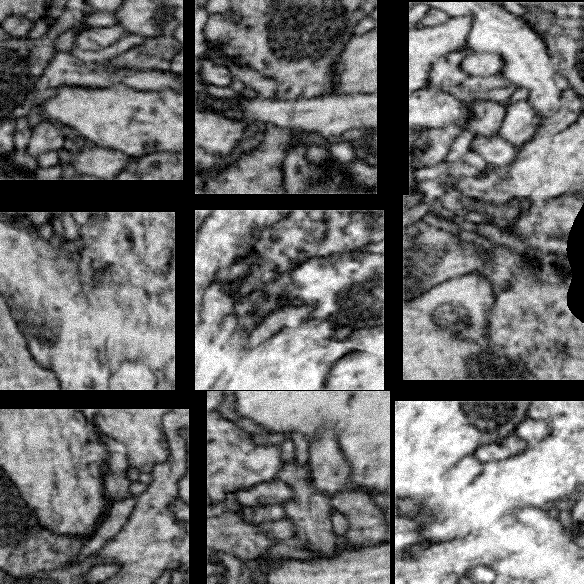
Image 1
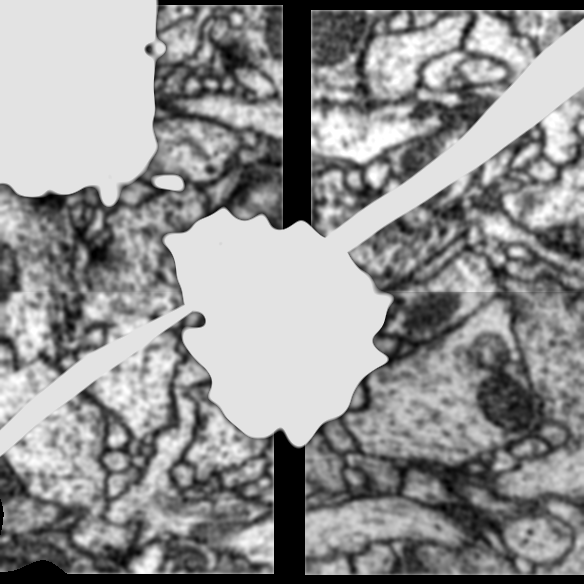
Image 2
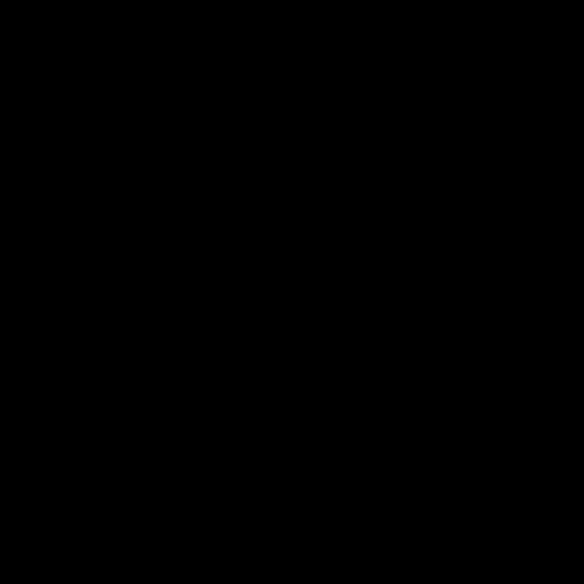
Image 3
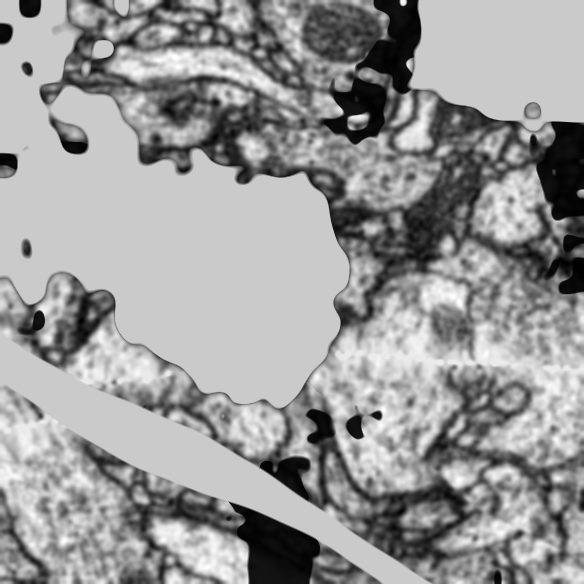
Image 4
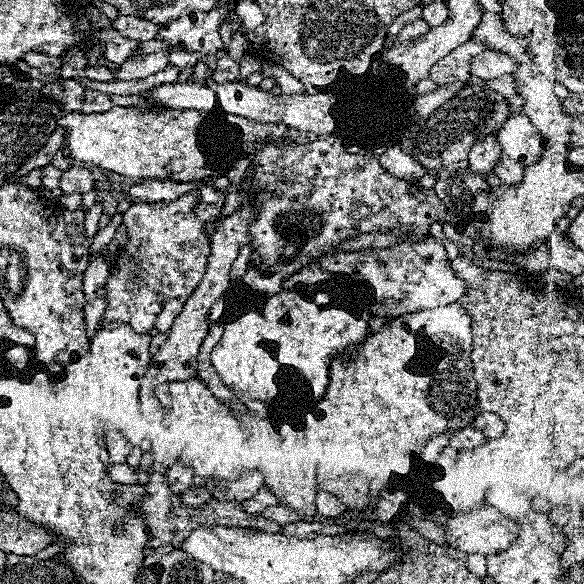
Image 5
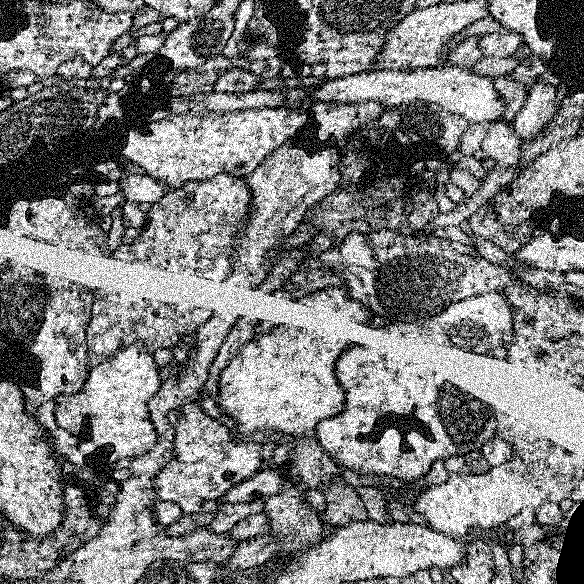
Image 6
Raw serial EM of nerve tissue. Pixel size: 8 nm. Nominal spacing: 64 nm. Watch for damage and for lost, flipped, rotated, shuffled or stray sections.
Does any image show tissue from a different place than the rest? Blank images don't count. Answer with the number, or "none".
none

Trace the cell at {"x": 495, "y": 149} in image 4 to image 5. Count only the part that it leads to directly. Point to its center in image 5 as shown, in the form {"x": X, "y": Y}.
{"x": 487, "y": 153}

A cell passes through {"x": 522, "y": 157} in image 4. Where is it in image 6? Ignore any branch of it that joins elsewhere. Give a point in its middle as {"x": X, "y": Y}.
{"x": 500, "y": 143}

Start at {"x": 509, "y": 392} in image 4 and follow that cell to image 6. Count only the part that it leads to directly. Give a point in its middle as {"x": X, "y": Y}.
{"x": 495, "y": 452}

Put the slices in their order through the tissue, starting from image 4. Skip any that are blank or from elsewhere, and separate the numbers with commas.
4, 5, 2, 1, 6

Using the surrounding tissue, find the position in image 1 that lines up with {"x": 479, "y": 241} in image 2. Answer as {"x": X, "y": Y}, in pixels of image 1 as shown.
{"x": 435, "y": 215}

